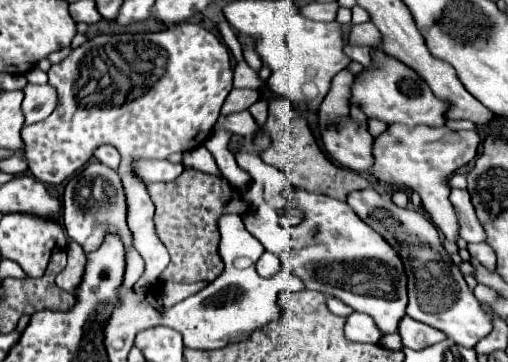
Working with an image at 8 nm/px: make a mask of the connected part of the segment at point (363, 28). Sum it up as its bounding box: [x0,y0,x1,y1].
[349,23,381,47]

